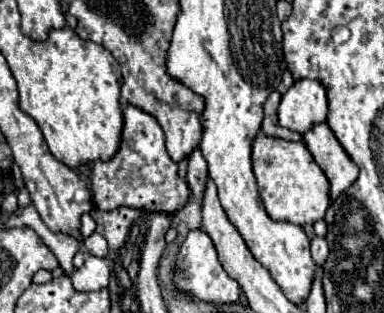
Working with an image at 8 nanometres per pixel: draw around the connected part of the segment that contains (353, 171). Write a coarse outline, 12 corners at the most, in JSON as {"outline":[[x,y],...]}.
{"outline":[[325,122],[303,134],[335,200],[357,180],[357,166]]}

